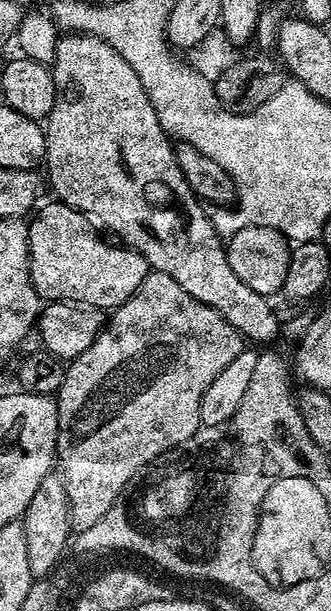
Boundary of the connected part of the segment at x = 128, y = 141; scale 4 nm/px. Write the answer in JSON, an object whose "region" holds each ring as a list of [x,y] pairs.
{"region":[[[65,34],[60,37],[51,67],[53,81],[55,82],[55,106],[51,110],[47,123],[44,125],[45,159],[43,168],[47,173],[48,187],[50,184],[53,187],[54,194],[57,195],[54,197],[60,203],[84,212],[86,216],[96,221],[102,229],[110,228],[118,236],[114,237],[122,245],[131,247],[139,254],[143,254],[143,258],[149,263],[152,271],[167,274],[167,278],[175,278],[175,282],[179,282],[179,286],[183,286],[183,290],[187,290],[187,294],[191,294],[191,298],[211,306],[211,310],[218,312],[232,328],[241,333],[246,341],[254,340],[255,343],[261,344],[257,346],[265,346],[268,345],[265,344],[268,340],[278,339],[279,319],[277,320],[276,310],[269,305],[271,303],[270,297],[256,293],[255,290],[247,286],[246,282],[243,282],[243,279],[235,274],[234,270],[231,270],[223,238],[215,230],[206,205],[198,200],[196,194],[191,190],[191,186],[187,186],[187,178],[183,178],[183,170],[179,170],[179,162],[173,153],[174,141],[161,124],[160,116],[155,114],[155,106],[151,106],[151,98],[147,98],[147,90],[143,90],[143,82],[139,82],[139,77],[135,74],[135,70],[131,70],[131,65],[120,54],[115,54],[115,50],[111,50],[111,46],[107,46],[107,42],[103,42],[99,38]]]}

